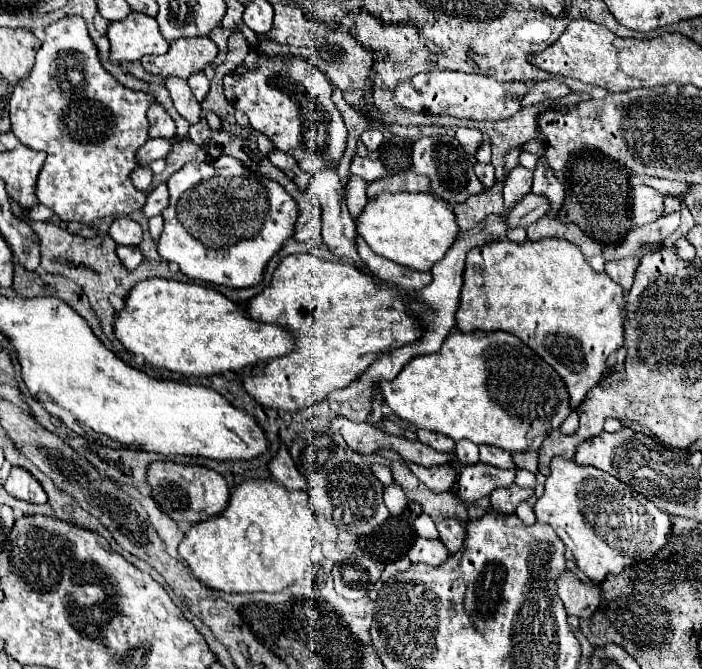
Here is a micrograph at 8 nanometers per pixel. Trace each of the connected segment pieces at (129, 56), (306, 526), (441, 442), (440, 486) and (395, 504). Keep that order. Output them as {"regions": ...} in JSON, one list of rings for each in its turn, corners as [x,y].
{"regions":[[[[131,11],[127,19],[113,21],[107,29],[111,43],[111,61],[137,61],[145,55],[165,55],[167,39],[161,35],[155,17]]],[[[271,479],[231,487],[229,505],[213,519],[191,525],[179,555],[207,587],[227,593],[277,593],[301,579],[307,555],[319,537],[319,523],[305,491],[289,491]]],[[[417,429],[417,439],[441,453],[453,453],[455,451],[455,441],[441,435],[441,433],[433,433],[433,431],[425,431],[425,429]]],[[[407,463],[407,467],[435,493],[449,491],[455,481],[455,467],[417,467],[415,463]]],[[[391,483],[389,487],[385,487],[383,501],[385,501],[385,507],[389,509],[391,517],[399,515],[399,513],[401,513],[401,511],[405,511],[405,507],[407,507],[405,493],[403,493],[403,489],[401,489],[397,483]]]]}

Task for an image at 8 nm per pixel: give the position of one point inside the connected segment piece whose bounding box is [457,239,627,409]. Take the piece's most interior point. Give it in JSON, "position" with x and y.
{"position":[544,292]}

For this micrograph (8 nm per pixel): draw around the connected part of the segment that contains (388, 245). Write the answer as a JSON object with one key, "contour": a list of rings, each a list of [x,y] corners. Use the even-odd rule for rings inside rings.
{"contour":[[[385,193],[369,199],[357,219],[357,233],[381,257],[417,271],[431,271],[455,243],[459,227],[447,201],[433,193]]]}

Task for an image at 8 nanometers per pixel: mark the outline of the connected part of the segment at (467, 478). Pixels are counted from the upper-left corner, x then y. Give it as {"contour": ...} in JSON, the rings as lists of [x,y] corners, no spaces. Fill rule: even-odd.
{"contour":[[[475,463],[461,469],[459,497],[475,501],[489,495],[497,487],[511,487],[515,481],[515,469],[497,469],[485,463]]]}

